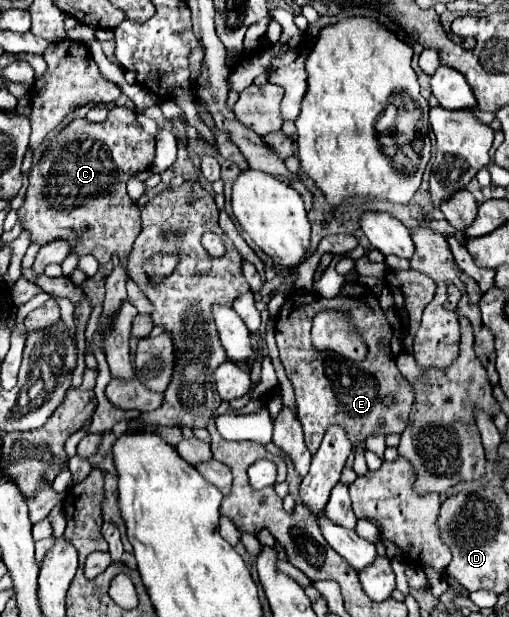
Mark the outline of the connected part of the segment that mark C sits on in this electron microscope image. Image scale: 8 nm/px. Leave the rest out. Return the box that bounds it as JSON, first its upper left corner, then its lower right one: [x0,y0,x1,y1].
[16,108,156,264]

